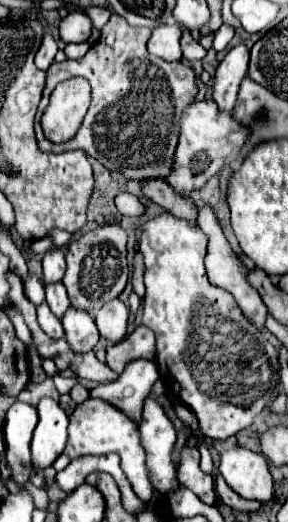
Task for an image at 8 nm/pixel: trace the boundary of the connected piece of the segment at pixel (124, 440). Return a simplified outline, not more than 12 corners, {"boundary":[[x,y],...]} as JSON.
{"boundary":[[99,399],[69,417],[67,457],[117,453],[137,497],[153,485],[139,429]]}

